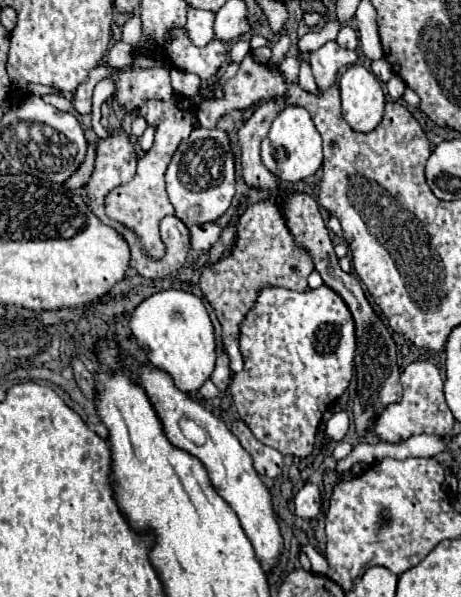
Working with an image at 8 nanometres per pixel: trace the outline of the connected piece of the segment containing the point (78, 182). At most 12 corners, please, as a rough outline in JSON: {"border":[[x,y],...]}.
{"border":[[94,148],[66,182],[68,188],[86,186],[94,170]]}

